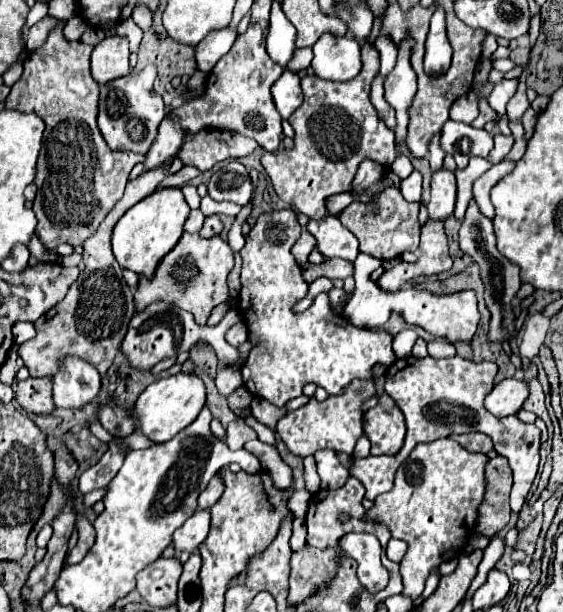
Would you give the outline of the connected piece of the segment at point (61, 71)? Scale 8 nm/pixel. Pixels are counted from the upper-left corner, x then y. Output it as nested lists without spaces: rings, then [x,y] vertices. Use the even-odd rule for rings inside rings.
[[[58,27],[58,31],[52,31],[50,39],[46,39],[44,47],[28,55],[24,61],[24,75],[16,81],[6,99],[6,109],[36,113],[46,121],[42,157],[38,159],[34,179],[38,187],[34,213],[38,219],[36,237],[48,249],[56,249],[62,243],[74,247],[84,245],[124,195],[132,167],[144,161],[144,155],[138,153],[110,151],[96,123],[98,83],[90,77],[90,55],[94,47],[84,43],[66,43],[66,39],[62,39],[62,27]],[[60,121],[64,121],[64,129],[58,135]]]

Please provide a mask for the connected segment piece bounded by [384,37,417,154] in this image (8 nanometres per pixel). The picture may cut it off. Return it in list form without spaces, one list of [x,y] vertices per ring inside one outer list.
[[[410,37],[402,39],[396,67],[384,83],[384,97],[396,109],[395,136],[397,139],[395,139],[395,145],[398,154],[400,154],[398,145],[404,142],[407,135],[408,121],[410,121],[408,111],[412,107],[412,101],[414,101],[414,95],[417,91],[417,76],[410,65],[410,55],[412,55],[414,43],[416,41]]]

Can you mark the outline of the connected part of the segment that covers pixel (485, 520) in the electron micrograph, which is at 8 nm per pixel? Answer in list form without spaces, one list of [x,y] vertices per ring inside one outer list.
[[[503,456],[490,459],[486,468],[495,468],[488,471],[488,487],[486,487],[486,503],[480,507],[478,527],[476,533],[484,533],[486,537],[496,535],[502,531],[510,519],[510,489],[513,484],[513,474],[508,460]]]

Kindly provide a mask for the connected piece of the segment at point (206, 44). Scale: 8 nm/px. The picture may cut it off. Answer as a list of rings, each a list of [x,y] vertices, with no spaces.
[[[222,29],[220,33],[208,35],[196,49],[198,67],[204,73],[208,73],[210,67],[214,67],[218,63],[218,59],[232,47],[234,39],[236,39],[236,29]]]

